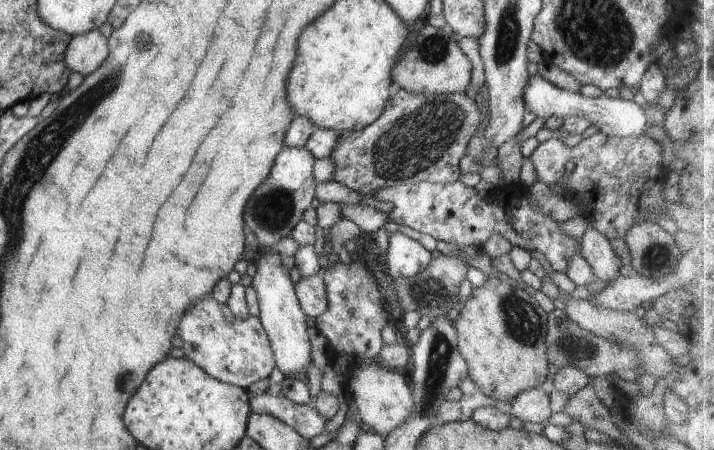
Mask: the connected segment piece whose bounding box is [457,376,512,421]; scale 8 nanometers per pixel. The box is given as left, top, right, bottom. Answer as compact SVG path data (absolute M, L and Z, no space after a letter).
M468 376L461 379L457 386L462 391L462 398L460 398L459 401L462 421L469 420L471 413L479 407L491 407L508 415L512 413L510 402L498 401L485 396L480 391L480 388Z

